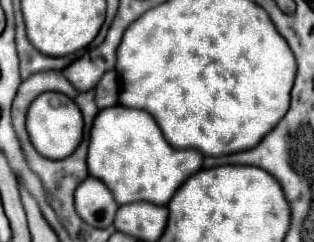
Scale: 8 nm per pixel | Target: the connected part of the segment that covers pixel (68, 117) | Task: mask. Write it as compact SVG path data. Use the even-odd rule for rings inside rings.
M48 91L32 101L26 117L26 129L38 153L50 159L66 159L70 153L76 151L76 147L82 141L84 121L82 121L82 113L78 111L78 105L70 97L58 91Z

